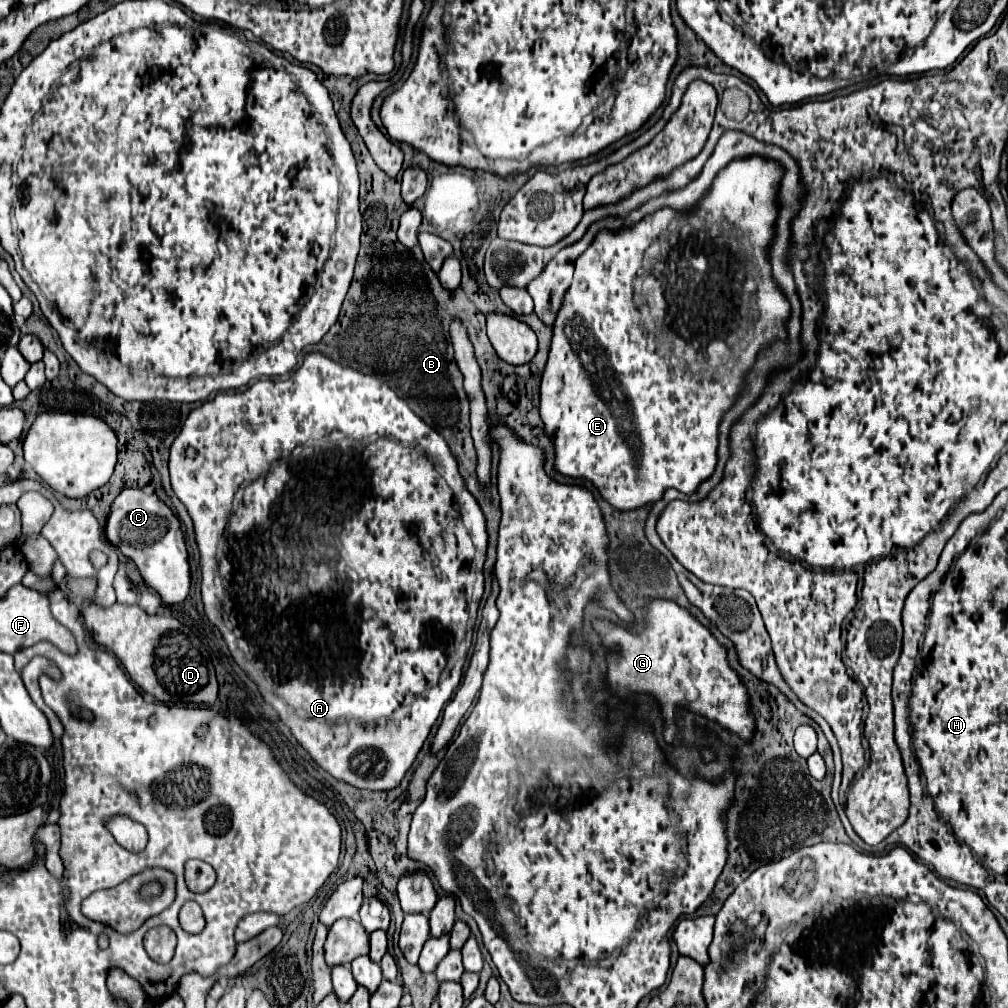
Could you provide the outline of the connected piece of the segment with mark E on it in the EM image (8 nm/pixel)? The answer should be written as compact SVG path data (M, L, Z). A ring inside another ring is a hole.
M746 156L746 158L744 158L744 160L740 160L740 158L736 158L736 160L732 160L732 162L730 162L730 164L726 164L726 166L724 166L724 168L722 168L722 170L720 170L720 172L718 172L718 176L716 176L716 178L714 178L714 182L712 182L712 186L710 186L710 190L708 190L708 194L706 194L706 196L704 196L704 198L702 198L702 200L700 200L700 202L702 202L702 212L698 212L698 208L694 208L694 210L690 210L690 212L674 212L674 210L672 210L672 208L660 208L660 210L658 210L658 212L654 212L654 214L650 214L650 216L646 216L646 218L642 218L642 220L640 220L640 222L636 222L636 224L632 224L632 226L630 226L630 228L628 228L628 226L624 226L624 228L620 228L620 230L614 230L614 232L612 232L612 230L606 230L606 228L604 228L604 230L600 230L600 232L598 232L598 234L596 234L596 238L594 238L594 240L592 240L592 244L590 244L590 246L588 246L588 248L586 248L586 252L584 252L584 254L580 254L580 256L578 256L578 258L576 258L576 262L574 262L574 278L572 278L572 284L570 284L570 288L568 288L568 290L566 290L566 294L564 294L564 300L562 300L562 308L560 308L560 312L558 312L558 316L556 316L556 322L554 322L554 336L552 336L552 344L550 344L550 354L548 354L548 362L546 362L546 366L544 366L544 372L542 372L542 382L540 382L540 418L542 418L542 422L544 422L544 432L546 432L546 436L548 436L548 438L550 438L550 440L552 440L552 442L554 442L554 450L556 450L556 456L554 456L554 470L556 470L556 472L558 472L558 474L562 474L562 476L568 476L568 478L580 478L580 480L588 480L588 482L590 482L590 484L592 484L592 486L594 486L594 488L596 488L596 490L598 490L598 492L600 492L600 496L602 496L602 498L604 498L604 500L606 500L606 502L608 502L608 504L610 504L610 506L612 506L612 508L616 508L616 510L636 510L636 508L642 508L642 506L646 506L646 504L654 504L654 502L658 502L658 500L662 500L662 496L664 496L664 492L666 492L666 490L668 490L668 488L676 488L676 490L678 490L678 492L682 492L682 494L688 494L688 496L690 496L690 494L696 494L696 492L698 492L698 488L700 488L700 484L702 484L702 482L704 482L704 480L708 480L708 478L710 478L710 476L712 476L712 474L714 474L714 470L716 470L716 464L718 464L718 426L720 426L720 422L722 422L722 418L724 418L724 414L726 414L726 412L728 412L728 410L730 410L730 408L732 408L732 406L734 406L734 404L736 404L736 400L738 400L738 398L740 398L740 394L742 394L742 392L744 392L744 379L742 379L742 378L745 378L745 376L746 376L746 374L747 374L747 373L748 373L748 372L749 372L749 371L750 371L750 369L751 369L751 368L752 368L752 364L754 364L754 362L756 362L756 356L758 356L758 352L760 352L760 350L764 350L764 348L768 348L768 346L770 346L770 344L774 344L774 342L778 342L778 340L786 340L786 332L788 332L788 328L786 328L786 324L788 324L788 320L790 320L790 302L788 302L788 298L786 298L786 296L784 296L784 292L782 292L782 290L780 290L780 286L778 286L778 284L776 284L776 280L774 280L774 278L772 278L772 266L770 266L770 258L768 258L768 256L770 256L770 242L772 242L772 240L774 240L774 234L776 234L776 220L778 220L778 212L780 212L780 200L778 200L778 194L780 194L780 184L782 184L782 178L784 178L784 172L782 172L782 166L780 166L780 164L776 164L776 160L770 160L770 158L762 158L762 156ZM698 214L700 214L700 216L702 216L702 218L704 218L704 220L730 220L730 222L732 222L732 224L738 224L738 230L742 230L742 232L750 232L750 236L748 236L748 240L750 240L750 242L752 242L752 248L754 248L754 264L758 264L758 274L756 274L756 280L758 280L758 286L756 286L756 288L754 288L754 292L752 292L752 296L750 296L750 294L742 294L742 292L746 292L746 290L750 290L750 284L746 284L746 276L744 276L744 274L740 274L740 272L742 272L742 270L744 270L744 266L746 266L746 262L744 262L744 260L742 260L742 258L738 258L738 254L736 254L736 252L732 252L732 248L730 248L730 244L728 244L728 238L726 238L726 232L724 232L724 230L722 230L722 226L720 226L720 224L710 224L710 226L708 226L708 224L706 224L706 222L702 222L702 226L700 226L700 228L696 228L696 226L694 226L694 224L696 224L696 222L698 222L698 220L702 220L702 218L700 218L700 216L698 216ZM662 356L676 356L676 358L678 358L678 362L680 362L680 366L682 366L682 368L692 368L692 366L694 366L694 364L700 364L700 360L702 360L702 368L700 368L700 370L708 370L708 372L714 372L714 370L716 370L716 368L720 368L720 366L726 366L726 364L728 364L728 358L730 358L730 368L728 368L728 370L726 370L726 374L724 374L724 378L722 378L722 382L712 382L712 380L702 380L702 378L698 378L698 376L692 376L692 374L680 374L680 372L670 372L670 368L668 368L668 364L664 364L664 358L662 358Z

